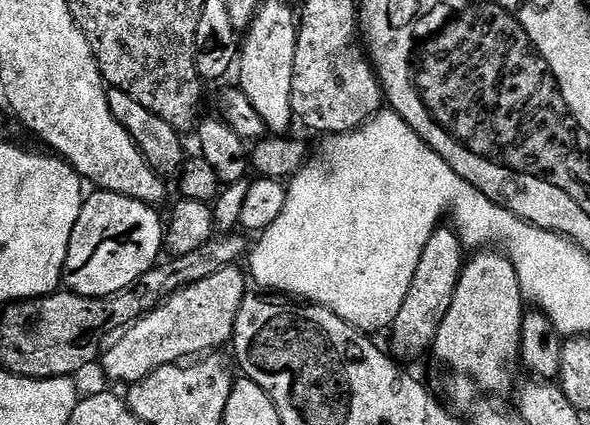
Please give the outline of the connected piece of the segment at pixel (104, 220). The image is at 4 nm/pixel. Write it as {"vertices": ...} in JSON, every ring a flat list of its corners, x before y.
{"vertices":[[101,190,91,193,85,197,68,242,62,284,77,296,114,296,159,263,158,255,164,252,164,220,158,217,157,207,136,198]]}

